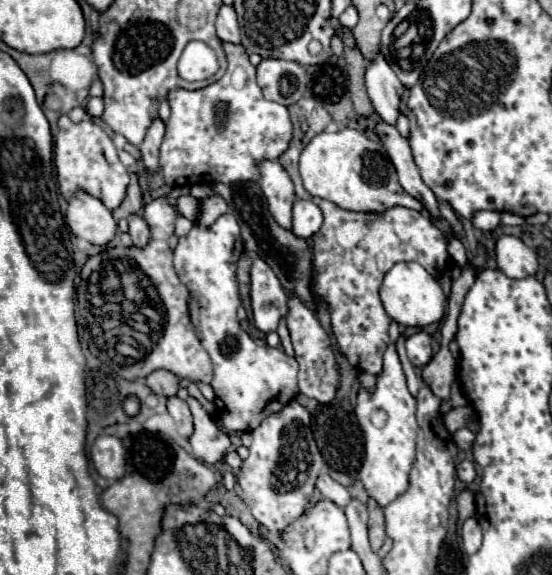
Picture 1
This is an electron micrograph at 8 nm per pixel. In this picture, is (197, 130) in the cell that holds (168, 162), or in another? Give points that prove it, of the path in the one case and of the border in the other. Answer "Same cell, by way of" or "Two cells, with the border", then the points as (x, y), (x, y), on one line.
Same cell, by way of (192, 161)

